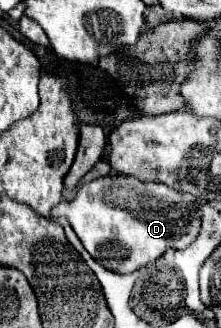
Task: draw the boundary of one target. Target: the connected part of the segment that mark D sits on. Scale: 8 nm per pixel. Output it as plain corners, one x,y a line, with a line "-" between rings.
103,176
97,178
85,186
81,186
77,198
73,202
61,202
57,204
51,214
55,218
65,216
75,230
77,238
85,246
85,250
97,260
101,266
105,266
111,272
117,274
131,274
157,258
161,258
169,248
187,248
201,230
201,200
177,192
169,188
167,184
159,182
141,182
133,176

